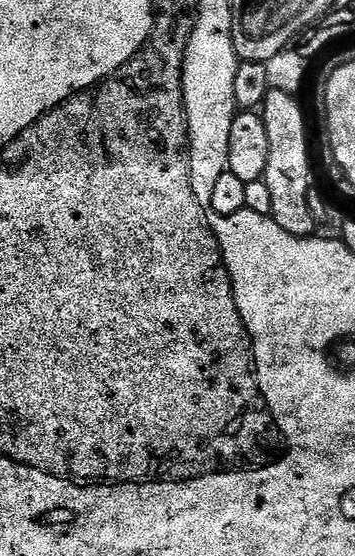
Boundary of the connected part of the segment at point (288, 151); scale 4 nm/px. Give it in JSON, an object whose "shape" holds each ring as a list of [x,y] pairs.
{"shape":[[[270,91],[263,100],[261,115],[269,133],[269,166],[263,179],[273,197],[270,219],[294,236],[313,236],[317,232],[315,215],[309,210],[311,184],[311,148],[307,145],[307,116],[299,105],[300,97],[289,92]]]}

